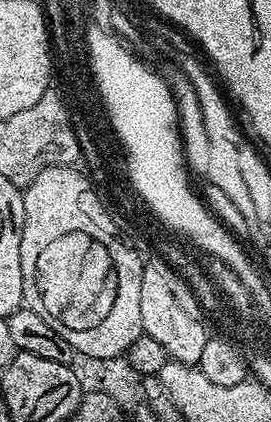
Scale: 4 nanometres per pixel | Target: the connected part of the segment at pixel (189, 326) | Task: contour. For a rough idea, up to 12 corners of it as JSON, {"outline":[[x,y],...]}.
{"outline":[[143,263],[142,333],[170,361],[200,365],[211,329],[188,282]]}

